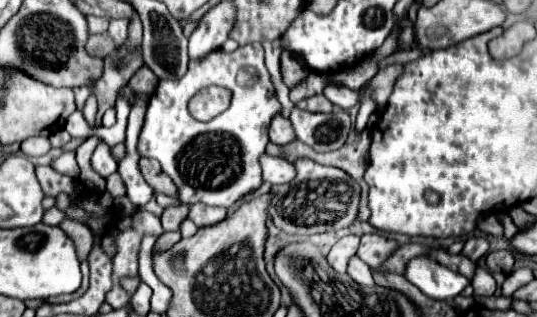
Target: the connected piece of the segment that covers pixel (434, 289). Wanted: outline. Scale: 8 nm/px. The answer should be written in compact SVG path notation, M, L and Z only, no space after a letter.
M419 255L407 263L405 279L419 287L423 295L439 301L457 297L469 283L463 275L451 271L445 265L433 263L433 259L427 255Z

